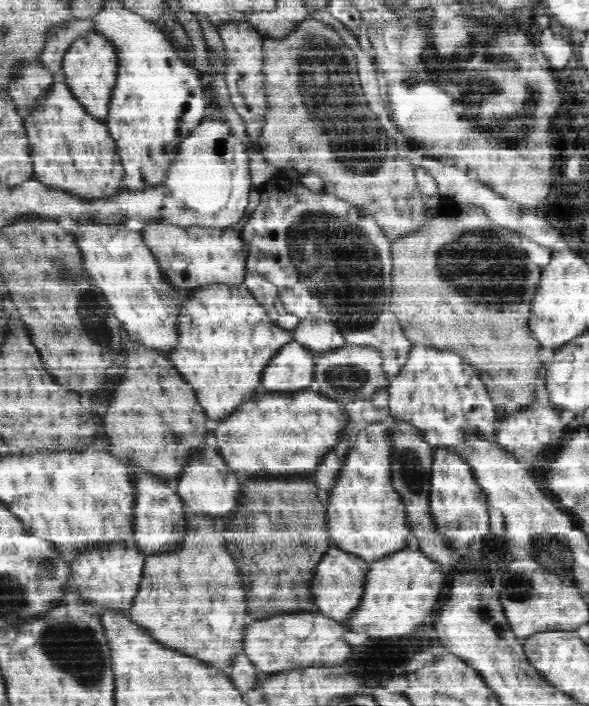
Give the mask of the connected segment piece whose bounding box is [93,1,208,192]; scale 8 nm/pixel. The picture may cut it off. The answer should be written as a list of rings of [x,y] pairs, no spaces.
[[[118,1],[101,10],[93,20],[94,30],[111,36],[119,51],[120,80],[116,92],[112,92],[106,123],[127,172],[126,188],[130,192],[143,191],[166,180],[178,146],[202,122],[208,106],[200,84],[203,75],[180,58],[168,31],[122,8]]]

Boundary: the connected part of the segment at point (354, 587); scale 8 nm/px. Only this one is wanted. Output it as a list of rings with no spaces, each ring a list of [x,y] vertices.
[[[333,545],[328,549],[323,560],[320,560],[316,568],[316,576],[313,582],[312,591],[316,595],[316,604],[322,614],[334,620],[348,620],[354,616],[356,608],[359,608],[363,602],[364,595],[367,591],[367,574],[372,570],[372,561],[366,561],[364,558],[356,555],[354,552],[348,552]]]

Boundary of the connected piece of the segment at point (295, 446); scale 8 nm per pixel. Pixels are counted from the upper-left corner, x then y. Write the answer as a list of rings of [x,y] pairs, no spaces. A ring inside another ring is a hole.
[[[304,390],[304,392],[296,392],[296,394],[292,394],[292,396],[264,396],[264,398],[256,398],[256,400],[250,400],[248,404],[244,404],[244,408],[240,408],[240,412],[234,412],[228,420],[224,420],[220,426],[218,426],[218,430],[216,430],[216,440],[218,440],[218,451],[226,460],[228,460],[228,464],[231,465],[237,472],[248,472],[248,476],[250,474],[312,474],[318,466],[320,466],[320,462],[328,456],[328,452],[332,452],[334,450],[334,446],[340,442],[340,440],[344,440],[344,432],[346,432],[346,426],[350,424],[350,416],[346,414],[346,404],[342,406],[342,401],[332,400],[332,398],[328,398],[328,396],[322,396],[322,394],[318,394],[318,392],[308,392],[308,390]]]

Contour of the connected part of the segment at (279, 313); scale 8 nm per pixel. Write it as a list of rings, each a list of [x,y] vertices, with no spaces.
[[[248,271],[243,282],[264,305],[271,320],[276,320],[276,324],[280,324],[282,328],[295,329],[300,322],[300,318],[292,314],[281,301],[280,292],[277,286],[274,286],[264,274],[256,271]]]

